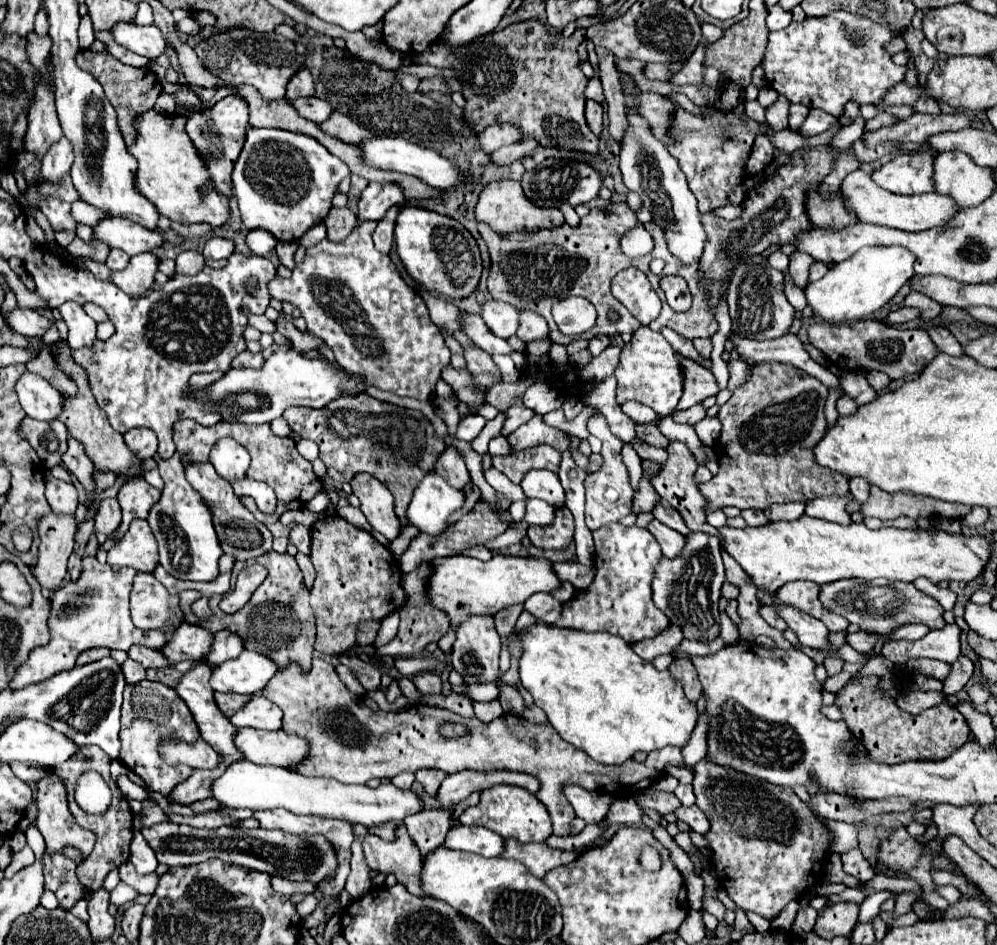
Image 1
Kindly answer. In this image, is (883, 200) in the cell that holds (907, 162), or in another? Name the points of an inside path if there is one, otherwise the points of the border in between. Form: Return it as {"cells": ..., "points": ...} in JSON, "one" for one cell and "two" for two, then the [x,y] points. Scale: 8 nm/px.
{"cells":"two","points":[[871,175],[876,185],[886,189],[886,191],[890,191],[890,193],[908,196],[933,192]]}

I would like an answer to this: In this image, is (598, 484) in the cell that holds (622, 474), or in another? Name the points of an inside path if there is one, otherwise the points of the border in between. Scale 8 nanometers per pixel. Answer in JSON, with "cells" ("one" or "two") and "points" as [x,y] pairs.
{"cells":"one","points":[[609,480]]}

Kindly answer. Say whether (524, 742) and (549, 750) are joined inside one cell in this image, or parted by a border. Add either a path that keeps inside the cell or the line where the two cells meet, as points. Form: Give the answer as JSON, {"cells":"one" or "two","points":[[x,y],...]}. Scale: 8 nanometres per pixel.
{"cells":"one","points":[[536,745]]}

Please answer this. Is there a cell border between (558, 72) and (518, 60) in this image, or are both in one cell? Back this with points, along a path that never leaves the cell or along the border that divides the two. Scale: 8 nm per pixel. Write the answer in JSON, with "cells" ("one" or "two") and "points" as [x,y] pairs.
{"cells":"one","points":[[557,57],[530,53]]}

